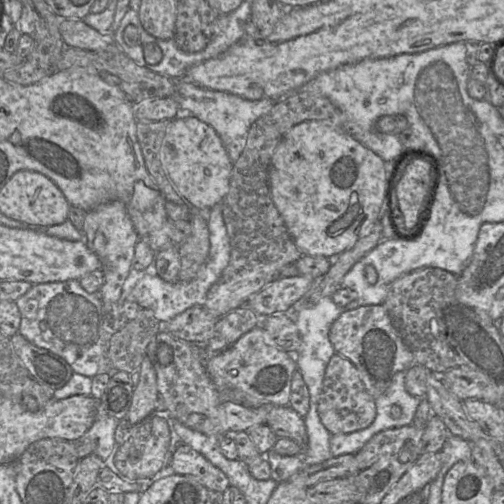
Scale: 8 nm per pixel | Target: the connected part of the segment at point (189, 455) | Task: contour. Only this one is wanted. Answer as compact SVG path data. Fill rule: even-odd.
M181 444L173 453L170 466L178 475L190 475L208 490L223 493L230 485L227 476L189 445Z

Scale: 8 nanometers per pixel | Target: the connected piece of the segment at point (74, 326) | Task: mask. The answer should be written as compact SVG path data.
M79 280L48 282L33 285L15 301L21 314L18 333L39 348L51 351L65 359L74 374L60 389L54 390L55 399L74 395L90 396L92 378L97 374L113 373L108 356L110 326L107 330L107 315L98 294L83 289Z

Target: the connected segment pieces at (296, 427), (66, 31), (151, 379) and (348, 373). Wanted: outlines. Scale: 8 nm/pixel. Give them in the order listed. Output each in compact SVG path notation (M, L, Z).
M265 404L258 407L250 408L265 408L267 419L266 425L279 437L288 438L296 442L303 450L307 442L307 432L304 423L304 418L299 416L289 405L287 406L275 406L271 404Z
M62 18L59 32L66 46L88 51L104 51L113 46L112 34L101 34L82 19Z
M144 358L138 373L138 382L126 416L132 425L141 422L159 407L156 372L148 358Z
M337 353L326 367L317 411L322 424L332 435L365 429L376 418L376 399L367 391L355 365Z

